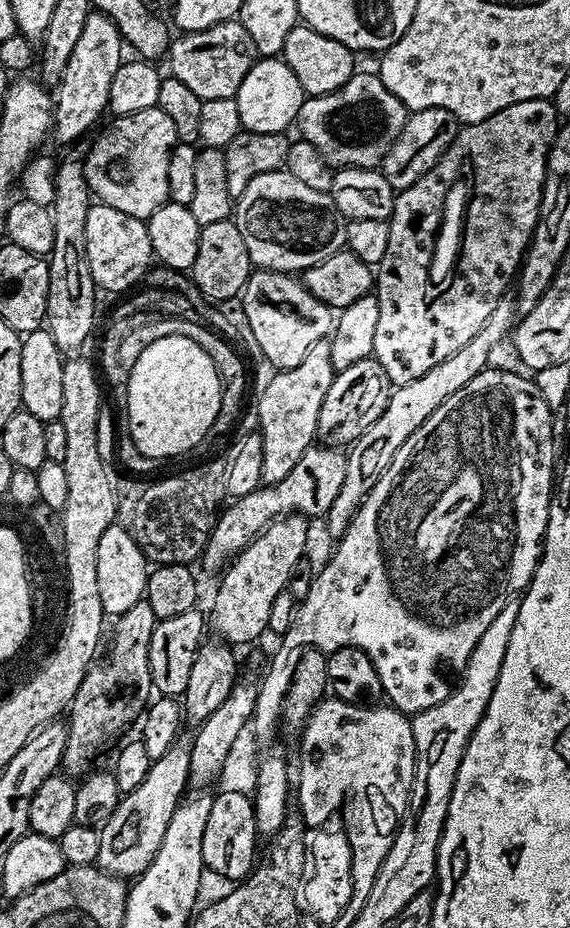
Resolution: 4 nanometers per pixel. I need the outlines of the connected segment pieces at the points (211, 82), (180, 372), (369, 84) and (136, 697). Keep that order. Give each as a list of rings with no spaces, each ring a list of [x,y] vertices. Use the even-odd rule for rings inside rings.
[[[239,19],[218,22],[218,26],[210,26],[206,30],[197,32],[185,32],[177,35],[171,41],[166,53],[166,61],[170,67],[170,74],[178,78],[178,82],[183,82],[189,90],[194,90],[200,100],[210,98],[235,98],[238,94],[238,86],[242,86],[242,78],[250,74],[250,70],[258,59],[258,53],[254,46],[254,41],[250,39],[250,34],[246,34],[246,26],[242,26]]]
[[[158,338],[138,354],[138,362],[128,373],[126,432],[142,454],[164,462],[167,456],[180,456],[205,443],[219,404],[220,379],[210,354],[190,338]]]
[[[357,71],[338,90],[321,96],[308,96],[296,115],[299,135],[310,142],[333,165],[370,168],[383,165],[402,134],[409,111],[380,80],[379,75]]]
[[[146,598],[134,602],[130,610],[115,617],[113,624],[116,625],[113,628],[111,625],[110,628],[112,645],[109,646],[108,653],[104,660],[102,656],[88,669],[82,686],[78,686],[78,694],[72,700],[67,713],[69,716],[66,716],[68,741],[62,768],[72,778],[83,777],[89,771],[88,760],[94,759],[107,746],[108,738],[114,732],[136,715],[136,719],[141,715],[154,692],[150,668],[150,638],[157,618],[154,610],[150,610],[150,602]]]

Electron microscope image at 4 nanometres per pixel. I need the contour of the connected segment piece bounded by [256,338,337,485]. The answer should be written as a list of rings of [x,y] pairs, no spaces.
[[[330,339],[314,342],[306,350],[306,358],[298,366],[277,371],[256,400],[256,420],[262,438],[262,470],[260,479],[265,485],[277,484],[294,470],[298,458],[317,439],[318,410],[322,410],[322,398],[330,390],[330,382],[336,376],[336,367],[330,362]]]

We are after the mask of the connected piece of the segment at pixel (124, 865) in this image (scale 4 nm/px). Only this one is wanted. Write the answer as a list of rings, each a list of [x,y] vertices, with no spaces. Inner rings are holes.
[[[177,742],[172,745],[162,758],[153,760],[142,786],[133,792],[125,792],[119,797],[114,814],[99,829],[100,845],[96,864],[111,876],[135,878],[150,866],[162,838],[166,838],[166,826],[174,818],[174,810],[184,799],[189,787],[190,754],[192,745],[188,742]]]

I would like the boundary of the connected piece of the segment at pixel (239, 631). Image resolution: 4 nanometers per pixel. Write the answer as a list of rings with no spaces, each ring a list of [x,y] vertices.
[[[298,515],[281,516],[272,521],[264,531],[258,533],[241,552],[237,552],[234,559],[223,569],[220,585],[216,588],[216,597],[212,600],[212,620],[210,616],[210,628],[212,628],[221,641],[233,646],[248,644],[256,640],[260,635],[268,632],[270,622],[270,606],[274,606],[274,598],[282,594],[288,587],[290,570],[298,566],[300,560],[305,559],[304,547],[308,544],[308,524],[305,517]]]

